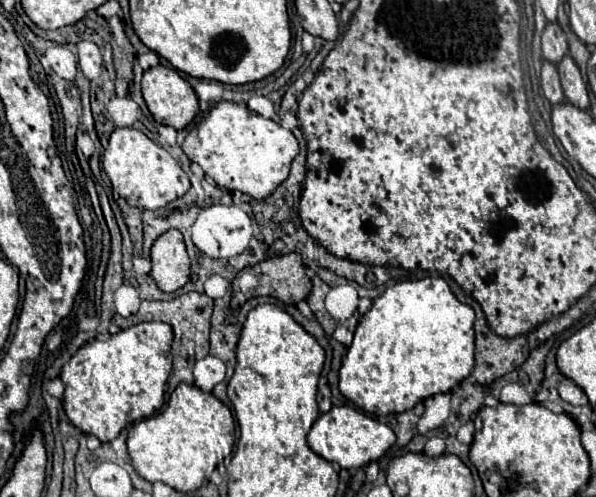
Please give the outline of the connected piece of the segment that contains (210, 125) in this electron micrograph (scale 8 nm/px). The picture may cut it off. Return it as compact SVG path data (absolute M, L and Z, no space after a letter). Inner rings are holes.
M219 101L197 127L197 135L189 133L185 137L181 149L193 163L199 163L205 175L219 187L247 193L259 201L287 179L291 161L299 153L297 139L289 129L253 113L244 103L231 101Z

